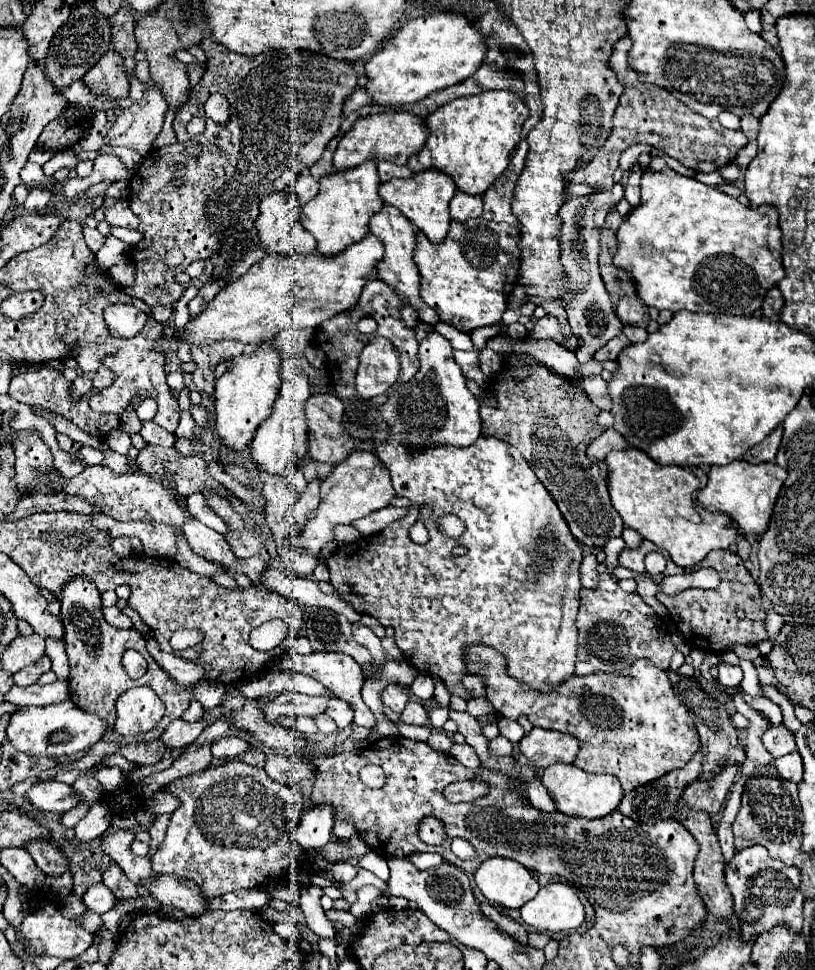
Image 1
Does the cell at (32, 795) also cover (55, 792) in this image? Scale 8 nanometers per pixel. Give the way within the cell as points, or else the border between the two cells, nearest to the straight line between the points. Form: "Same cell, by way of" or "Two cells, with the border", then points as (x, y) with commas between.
Same cell, by way of (43, 797)

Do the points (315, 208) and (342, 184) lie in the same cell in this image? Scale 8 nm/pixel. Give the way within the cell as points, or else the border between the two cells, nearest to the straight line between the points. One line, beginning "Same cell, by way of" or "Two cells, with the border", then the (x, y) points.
Same cell, by way of (330, 199)

